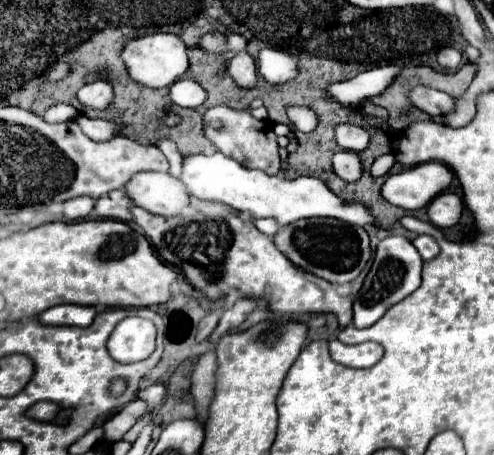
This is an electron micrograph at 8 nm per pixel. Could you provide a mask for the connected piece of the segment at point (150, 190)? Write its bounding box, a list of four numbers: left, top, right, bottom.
[126,172,188,218]

